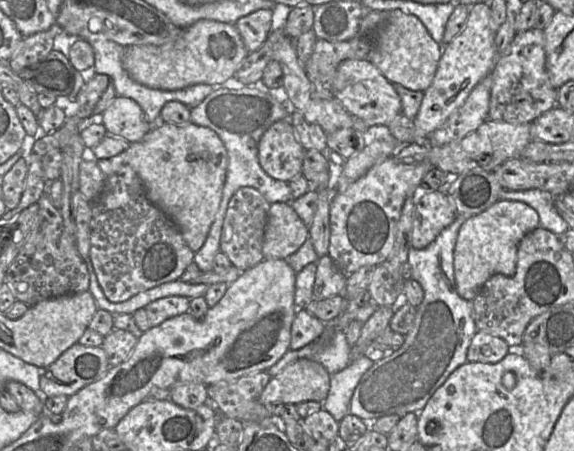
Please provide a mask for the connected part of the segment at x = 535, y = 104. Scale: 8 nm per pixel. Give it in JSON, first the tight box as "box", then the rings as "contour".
{"box":[488,28,558,124],"contour":[[[531,28],[516,33],[504,56],[497,60],[492,73],[488,119],[510,124],[532,123],[558,105],[558,90],[553,87],[547,67],[544,29]]]}

